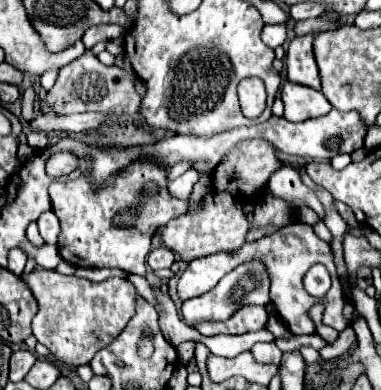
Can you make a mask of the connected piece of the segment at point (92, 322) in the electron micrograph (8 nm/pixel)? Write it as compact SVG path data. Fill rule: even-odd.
M33 271L27 277L35 299L39 301L39 313L33 317L33 335L65 365L87 365L97 351L107 347L127 327L135 315L139 293L129 279L111 277L101 283L93 283L79 277L67 277L57 271Z

